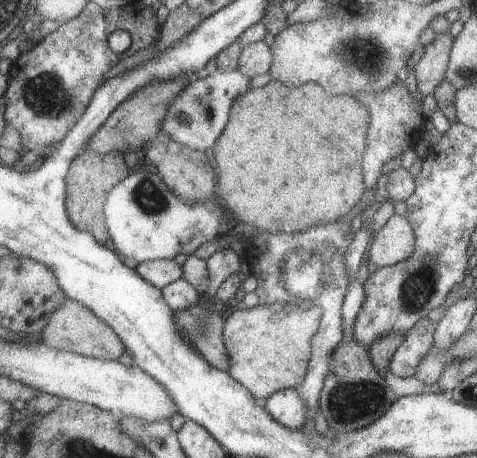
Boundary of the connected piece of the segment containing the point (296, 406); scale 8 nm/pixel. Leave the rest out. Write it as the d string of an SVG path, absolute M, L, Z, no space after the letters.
M284 388L270 394L263 408L275 422L288 429L300 430L305 424L307 409L294 388Z

